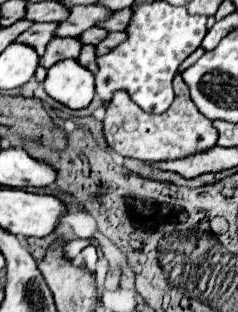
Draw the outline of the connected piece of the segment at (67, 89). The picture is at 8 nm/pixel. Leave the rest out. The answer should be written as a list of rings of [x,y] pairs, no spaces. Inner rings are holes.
[[[62,60],[48,70],[44,90],[50,98],[72,110],[88,108],[94,98],[92,72],[76,60]]]

